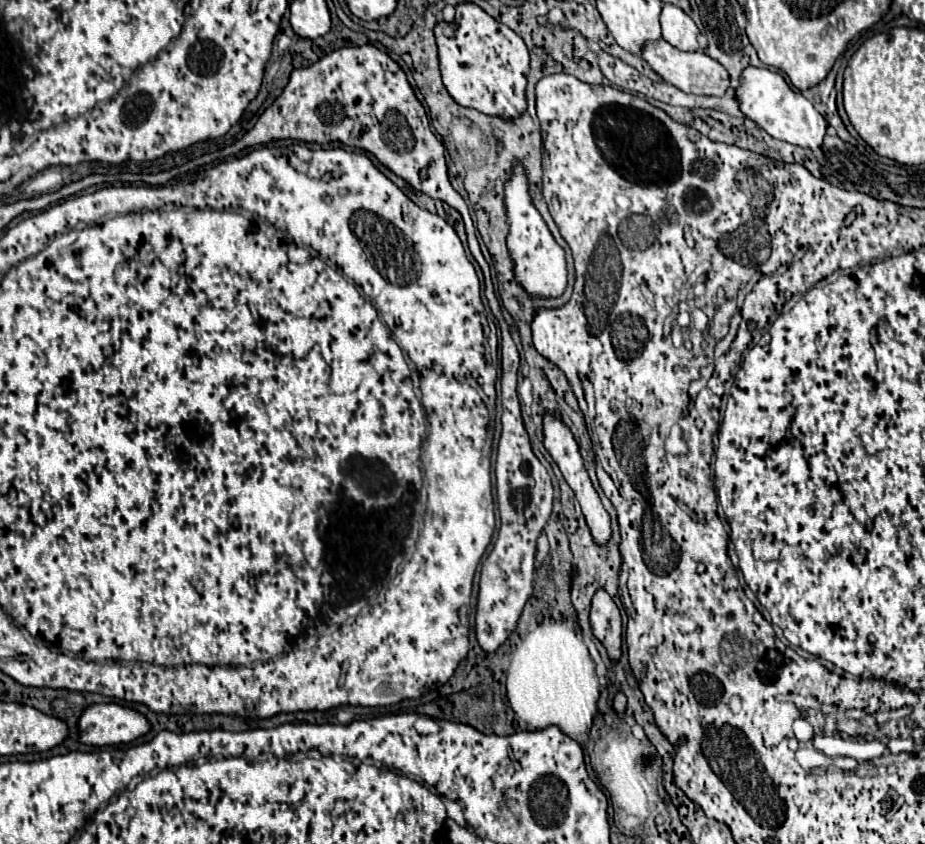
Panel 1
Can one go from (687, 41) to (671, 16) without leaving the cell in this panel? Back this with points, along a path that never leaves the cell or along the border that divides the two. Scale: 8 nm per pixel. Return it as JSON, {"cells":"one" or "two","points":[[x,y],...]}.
{"cells":"one","points":[[680,28]]}

